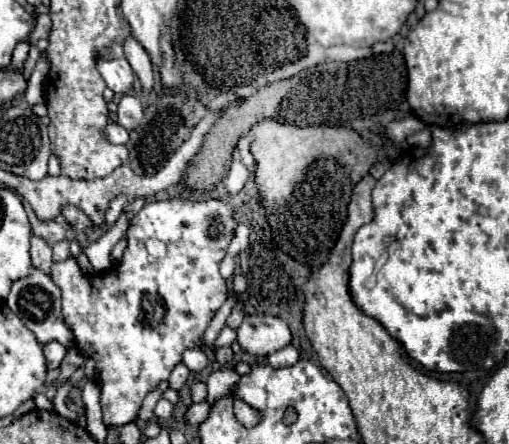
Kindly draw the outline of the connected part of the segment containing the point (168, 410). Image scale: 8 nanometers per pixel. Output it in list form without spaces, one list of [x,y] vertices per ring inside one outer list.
[[[160,399],[158,403],[156,403],[156,407],[154,407],[154,415],[160,419],[160,421],[166,421],[166,419],[170,419],[170,415],[172,415],[172,403],[170,401],[166,401],[166,399]]]

